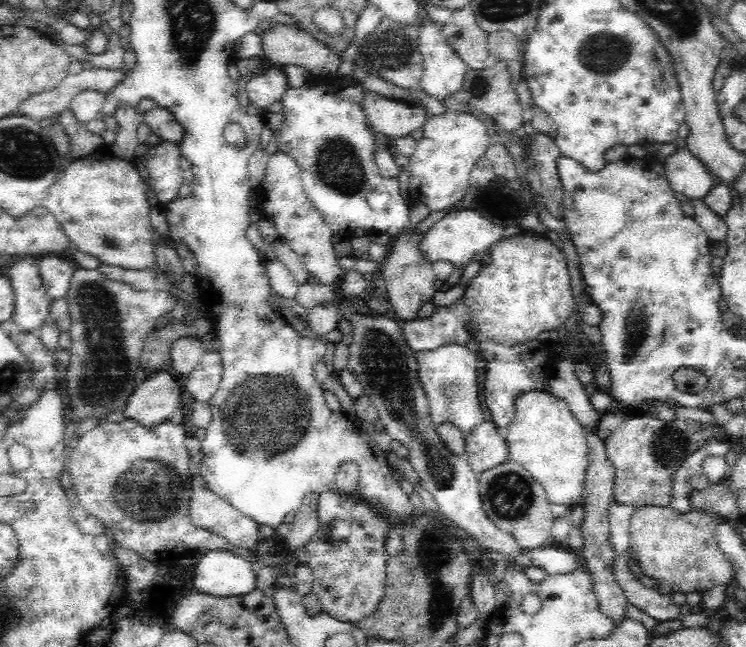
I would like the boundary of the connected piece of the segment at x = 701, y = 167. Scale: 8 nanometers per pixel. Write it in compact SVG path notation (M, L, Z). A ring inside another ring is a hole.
M688 146L670 154L664 162L664 170L674 192L688 196L688 200L704 200L712 190L724 184L708 162L698 158Z

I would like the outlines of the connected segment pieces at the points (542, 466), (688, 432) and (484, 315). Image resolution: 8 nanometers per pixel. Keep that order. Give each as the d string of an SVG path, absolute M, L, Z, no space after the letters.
M524 392L516 398L514 420L508 426L506 444L510 450L510 462L520 464L530 478L542 486L550 504L564 504L568 508L582 504L584 482L590 462L588 432L572 416L566 400L552 396L550 392Z
M648 416L628 418L606 442L606 454L616 476L614 502L628 506L634 512L644 506L670 508L676 472L688 460L688 456L704 448L708 442L712 442L712 434L706 432L700 420L678 418L674 422L662 422Z
M524 232L500 240L492 248L492 262L482 268L480 276L470 282L470 288L462 302L450 308L436 308L434 316L428 320L404 322L400 336L404 338L410 352L420 354L428 350L438 350L440 346L468 344L472 338L464 328L468 316L476 316L484 334L490 334L502 342L520 342L524 338L534 338L540 332L564 330L564 322L574 314L576 300L572 296L566 254L560 252L546 236Z

